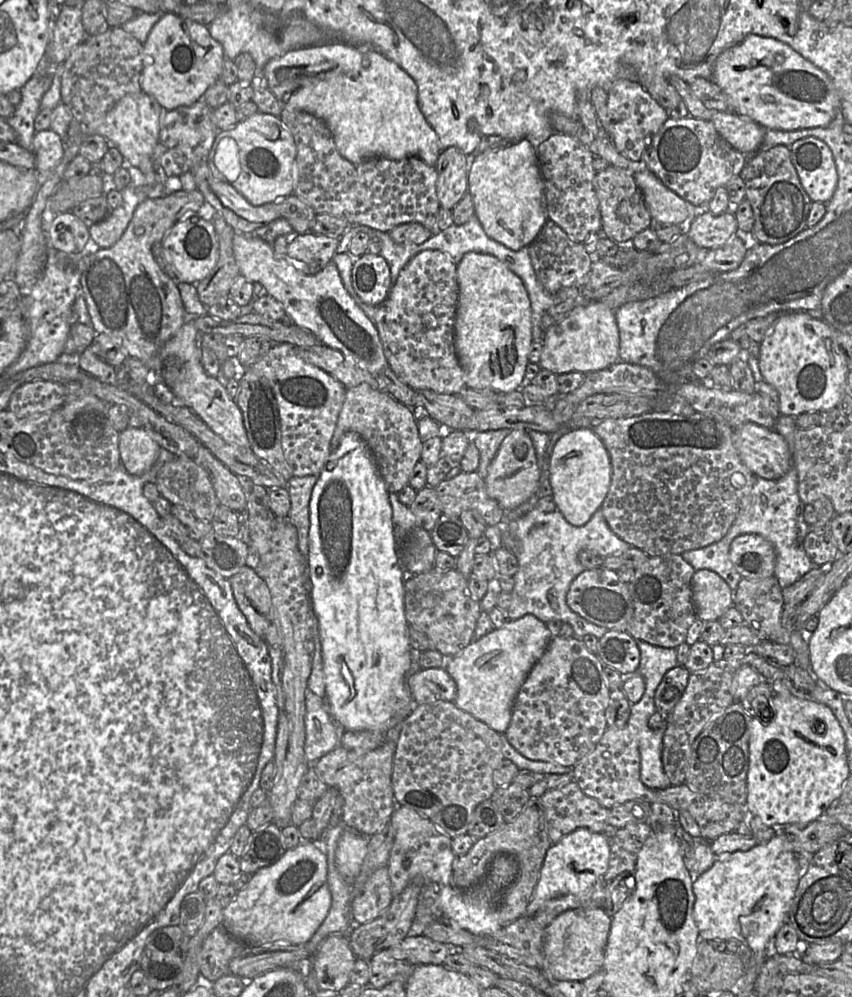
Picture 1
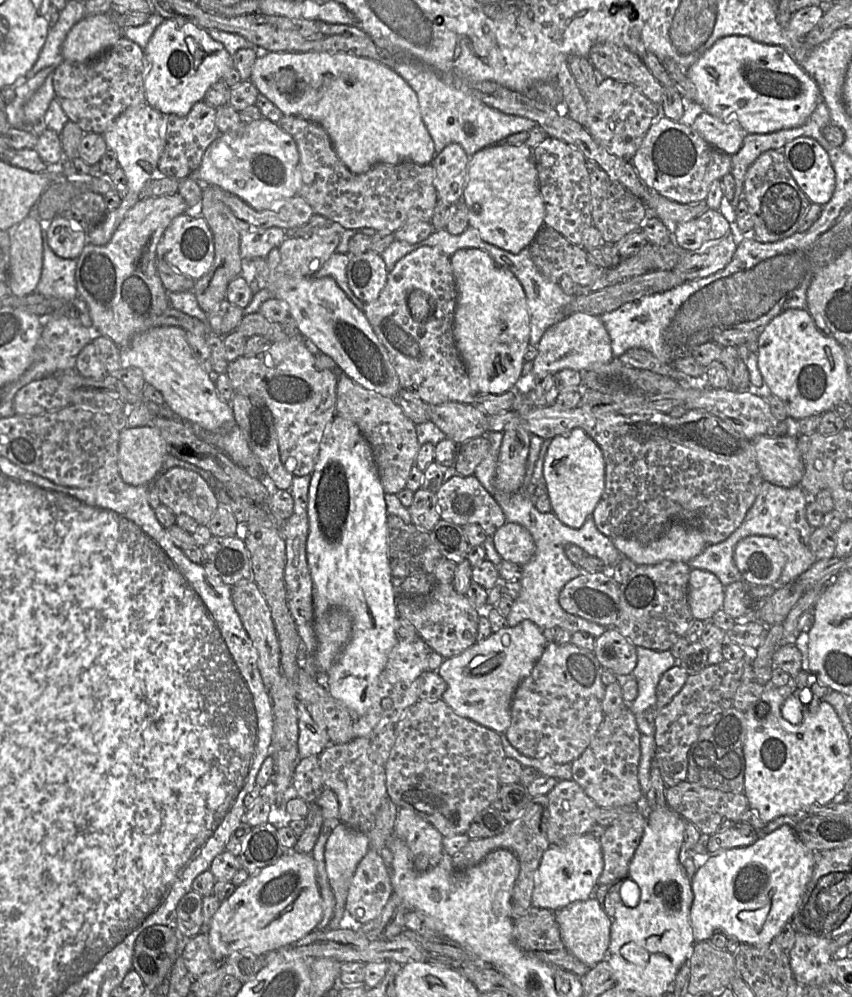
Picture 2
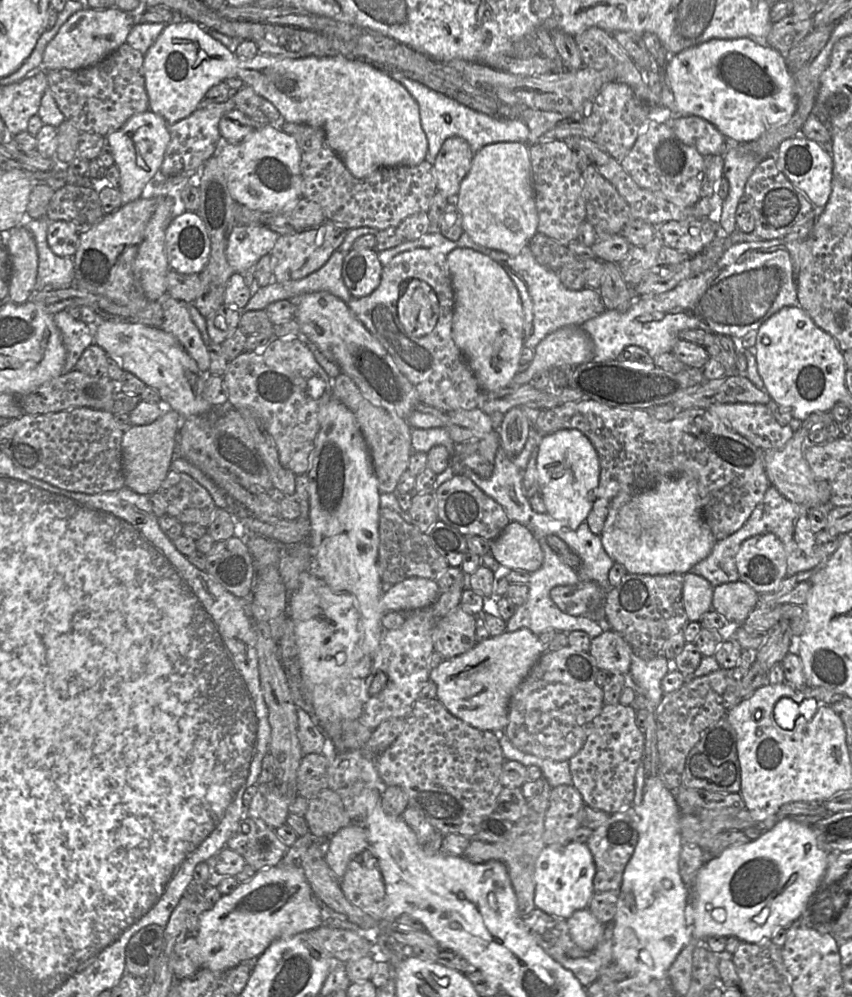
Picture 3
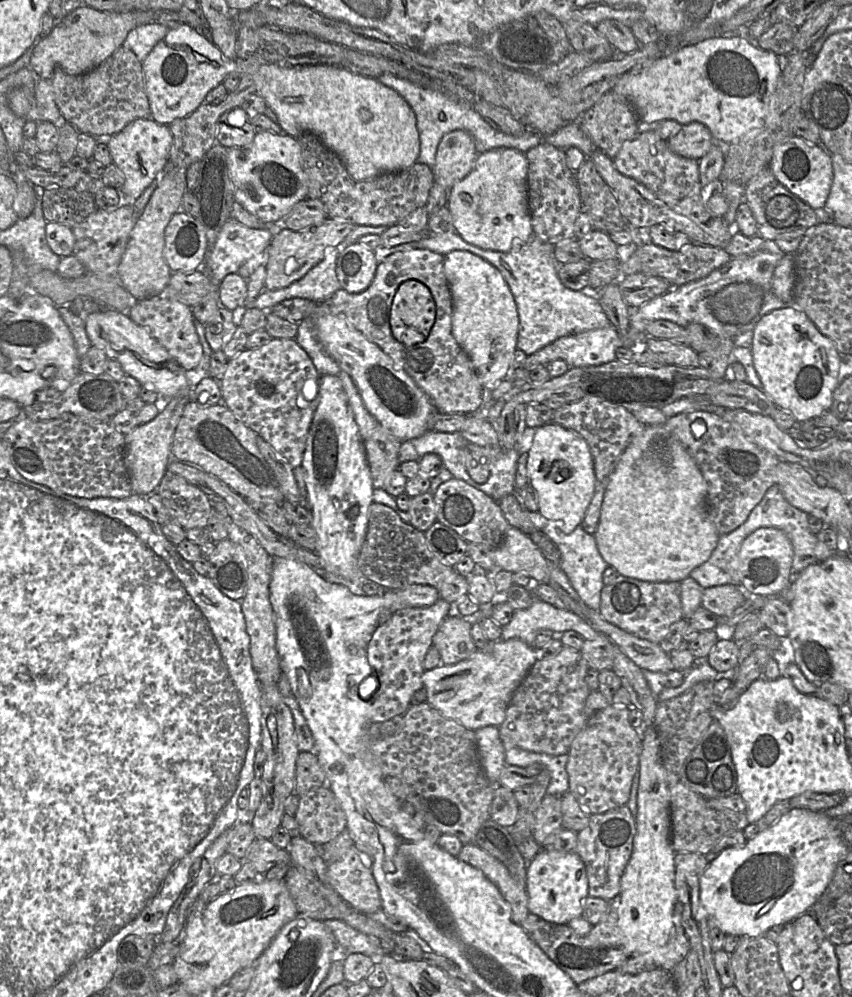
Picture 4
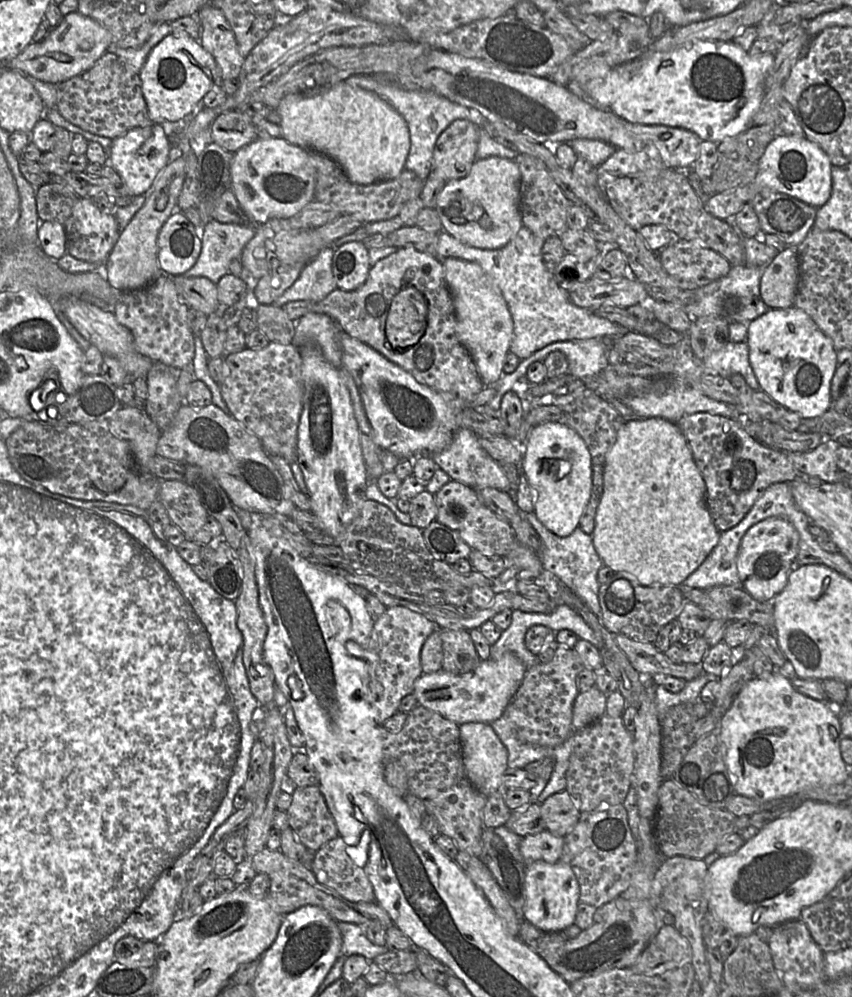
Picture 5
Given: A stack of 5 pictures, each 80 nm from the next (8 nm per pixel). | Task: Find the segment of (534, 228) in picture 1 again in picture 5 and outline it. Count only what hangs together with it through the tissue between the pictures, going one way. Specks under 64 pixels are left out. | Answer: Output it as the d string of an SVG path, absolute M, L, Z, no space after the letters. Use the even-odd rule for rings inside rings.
M496 156L476 160L466 177L447 181L438 196L435 209L443 231L471 247L503 248L523 227L520 183L521 173L514 160Z

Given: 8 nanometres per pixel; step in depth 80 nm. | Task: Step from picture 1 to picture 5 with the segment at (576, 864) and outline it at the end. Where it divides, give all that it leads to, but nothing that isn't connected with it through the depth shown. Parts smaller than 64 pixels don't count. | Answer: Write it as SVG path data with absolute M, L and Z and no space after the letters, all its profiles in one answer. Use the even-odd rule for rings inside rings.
M559 860L556 863L534 861L527 864L525 875L524 920L546 932L564 931L574 923L580 903L580 888L571 867Z

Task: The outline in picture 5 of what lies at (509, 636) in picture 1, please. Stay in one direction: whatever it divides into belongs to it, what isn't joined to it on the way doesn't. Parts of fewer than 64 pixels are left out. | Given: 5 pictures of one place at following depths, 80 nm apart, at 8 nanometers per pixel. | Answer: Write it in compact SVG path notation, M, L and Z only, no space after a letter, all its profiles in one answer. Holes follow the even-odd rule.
M512 652L497 659L481 660L478 666L465 674L453 674L443 669L421 674L415 682L413 694L418 705L433 710L457 725L470 722L491 723L499 719L522 683L527 668Z

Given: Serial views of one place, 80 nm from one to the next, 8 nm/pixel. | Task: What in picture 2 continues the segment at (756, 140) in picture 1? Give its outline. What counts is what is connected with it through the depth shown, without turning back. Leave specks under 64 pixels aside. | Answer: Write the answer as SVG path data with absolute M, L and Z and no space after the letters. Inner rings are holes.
M708 112L699 114L691 127L709 144L729 155L739 151L747 136L736 120L724 120Z

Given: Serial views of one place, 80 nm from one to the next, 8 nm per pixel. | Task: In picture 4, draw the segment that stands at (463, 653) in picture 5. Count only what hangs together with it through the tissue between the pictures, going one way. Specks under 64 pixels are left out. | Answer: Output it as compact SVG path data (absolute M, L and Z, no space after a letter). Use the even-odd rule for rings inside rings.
M457 613L450 614L433 637L442 663L453 665L469 658L477 649L471 636L472 624Z

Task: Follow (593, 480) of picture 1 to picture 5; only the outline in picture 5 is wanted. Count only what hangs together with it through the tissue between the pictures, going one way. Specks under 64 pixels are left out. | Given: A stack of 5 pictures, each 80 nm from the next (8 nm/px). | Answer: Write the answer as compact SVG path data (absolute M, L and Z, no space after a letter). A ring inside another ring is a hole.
M558 422L534 425L522 455L521 469L535 493L533 513L538 520L555 535L569 536L579 527L592 488L591 456L583 439Z

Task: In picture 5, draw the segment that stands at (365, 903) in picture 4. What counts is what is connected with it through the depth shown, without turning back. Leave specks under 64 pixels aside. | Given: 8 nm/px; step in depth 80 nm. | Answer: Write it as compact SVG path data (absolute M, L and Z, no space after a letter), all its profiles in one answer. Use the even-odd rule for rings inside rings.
M337 836L314 854L311 870L317 881L351 902L375 902L373 887L364 872L347 853L343 837Z

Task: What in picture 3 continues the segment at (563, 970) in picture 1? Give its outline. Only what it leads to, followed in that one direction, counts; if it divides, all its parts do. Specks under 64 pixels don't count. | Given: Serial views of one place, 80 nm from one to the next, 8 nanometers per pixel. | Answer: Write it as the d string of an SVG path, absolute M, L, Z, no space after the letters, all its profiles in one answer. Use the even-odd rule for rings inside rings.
M587 908L575 911L566 922L573 942L585 951L593 950L603 939L606 924L599 922Z

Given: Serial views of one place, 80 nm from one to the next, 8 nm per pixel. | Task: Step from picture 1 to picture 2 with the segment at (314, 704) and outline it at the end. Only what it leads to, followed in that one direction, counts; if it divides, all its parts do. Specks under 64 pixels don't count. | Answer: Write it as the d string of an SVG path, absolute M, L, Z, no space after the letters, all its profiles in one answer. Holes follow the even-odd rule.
M298 703L297 707L299 738L298 748L300 758L320 755L330 744L327 732L311 717L305 706Z

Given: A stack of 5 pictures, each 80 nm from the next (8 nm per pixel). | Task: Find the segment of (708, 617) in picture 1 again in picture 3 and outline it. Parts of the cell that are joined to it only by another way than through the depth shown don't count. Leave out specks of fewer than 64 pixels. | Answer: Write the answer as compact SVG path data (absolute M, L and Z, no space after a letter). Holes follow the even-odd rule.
M692 571L684 574L683 603L689 621L699 621L701 616L712 609L714 586L703 576Z

